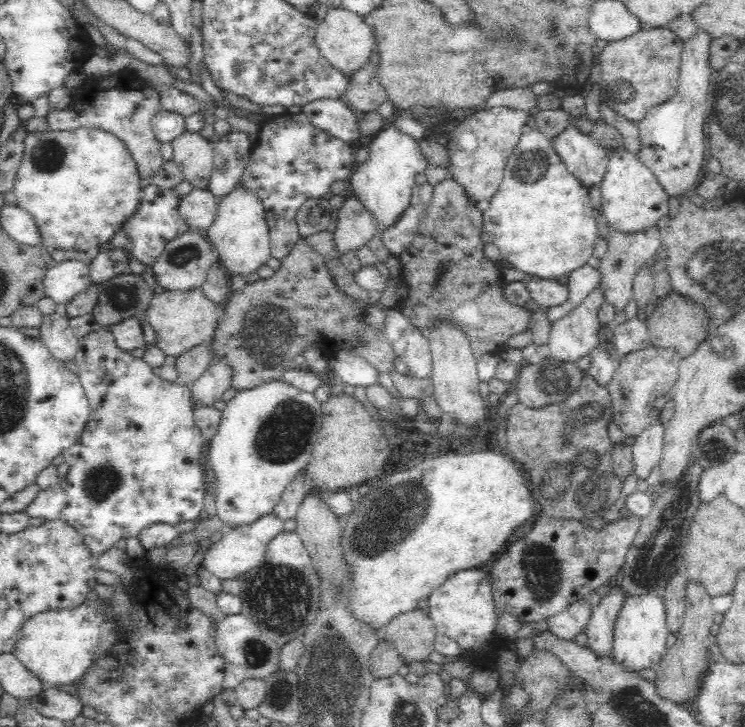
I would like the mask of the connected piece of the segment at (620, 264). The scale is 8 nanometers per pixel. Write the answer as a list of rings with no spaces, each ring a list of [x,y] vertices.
[[[657,225],[638,230],[638,232],[613,231],[608,236],[607,251],[600,259],[601,283],[599,287],[604,288],[607,302],[619,308],[620,312],[627,306],[632,297],[634,276],[642,268],[644,260],[657,254],[660,245],[661,234]]]

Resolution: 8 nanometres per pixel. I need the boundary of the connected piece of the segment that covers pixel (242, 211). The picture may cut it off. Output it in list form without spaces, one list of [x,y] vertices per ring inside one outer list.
[[[240,180],[234,189],[218,199],[218,214],[204,232],[209,243],[218,252],[219,263],[231,276],[248,276],[266,265],[270,256],[270,237],[265,208],[256,192]]]

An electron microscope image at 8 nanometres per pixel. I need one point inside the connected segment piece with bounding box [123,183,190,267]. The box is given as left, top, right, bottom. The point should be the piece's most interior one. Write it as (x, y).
(158, 220)

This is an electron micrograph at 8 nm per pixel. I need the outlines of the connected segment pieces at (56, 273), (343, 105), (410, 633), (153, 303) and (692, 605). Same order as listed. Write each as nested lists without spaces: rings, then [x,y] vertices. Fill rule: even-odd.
[[[69,259],[52,265],[45,274],[44,294],[56,304],[65,306],[91,284],[89,266],[82,261]]]
[[[320,99],[302,105],[299,109],[316,127],[346,142],[358,142],[362,138],[359,120],[345,100]]]
[[[422,609],[414,610],[395,616],[384,627],[383,639],[392,644],[398,652],[403,665],[412,665],[418,662],[428,661],[430,652],[435,651],[436,630],[432,619]]]
[[[201,288],[190,290],[163,289],[154,293],[146,310],[149,324],[155,331],[155,344],[168,356],[180,356],[200,343],[208,343],[220,319],[220,304],[208,300]]]
[[[688,578],[686,582],[686,606],[685,617],[683,618],[682,626],[677,632],[677,640],[671,648],[668,648],[654,670],[657,673],[655,685],[657,693],[668,700],[682,704],[687,699],[695,696],[699,690],[699,684],[704,672],[709,668],[708,658],[708,643],[711,640],[710,628],[712,628],[715,610],[712,604],[712,599],[703,584],[692,582]]]

